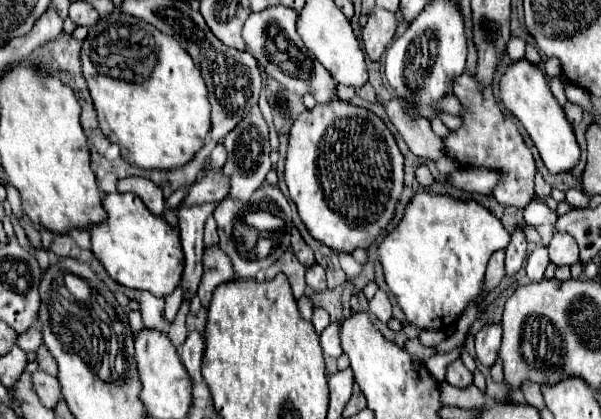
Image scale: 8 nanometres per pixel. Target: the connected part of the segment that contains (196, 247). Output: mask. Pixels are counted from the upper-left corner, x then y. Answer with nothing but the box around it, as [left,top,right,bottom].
[178,202,218,296]

